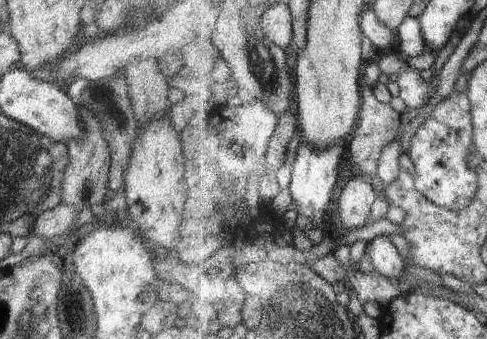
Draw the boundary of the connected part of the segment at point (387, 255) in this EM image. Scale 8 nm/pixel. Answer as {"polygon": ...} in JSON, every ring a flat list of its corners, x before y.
{"polygon":[[378,236,370,243,370,256,376,271,398,283,408,269,408,263,402,257,390,236]]}

